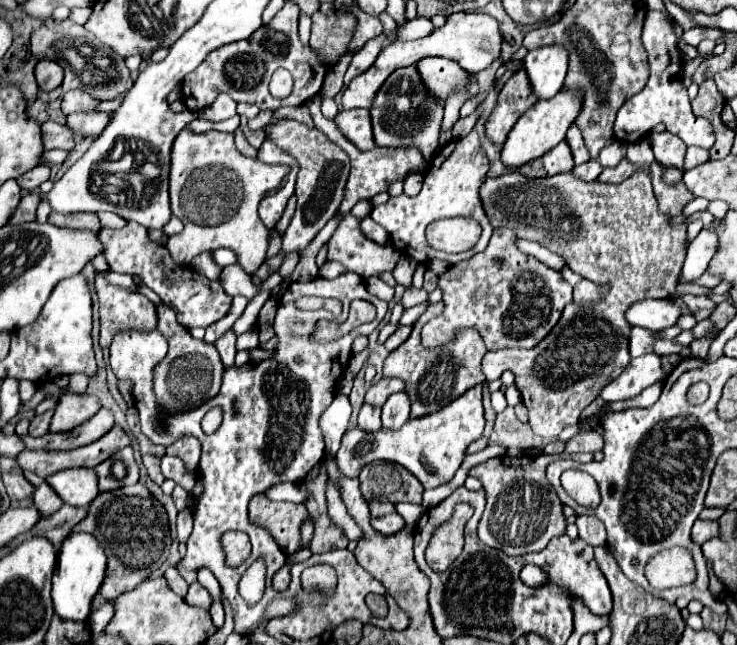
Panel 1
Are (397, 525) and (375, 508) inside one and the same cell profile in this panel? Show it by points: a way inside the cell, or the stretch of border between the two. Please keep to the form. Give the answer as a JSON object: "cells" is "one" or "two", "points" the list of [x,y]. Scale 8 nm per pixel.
{"cells":"two","points":[[371,518],[385,517],[386,515],[396,512]]}

